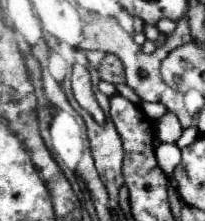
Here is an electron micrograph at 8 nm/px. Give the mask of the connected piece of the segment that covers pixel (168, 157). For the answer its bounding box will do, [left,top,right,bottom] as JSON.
[155,143,181,177]

